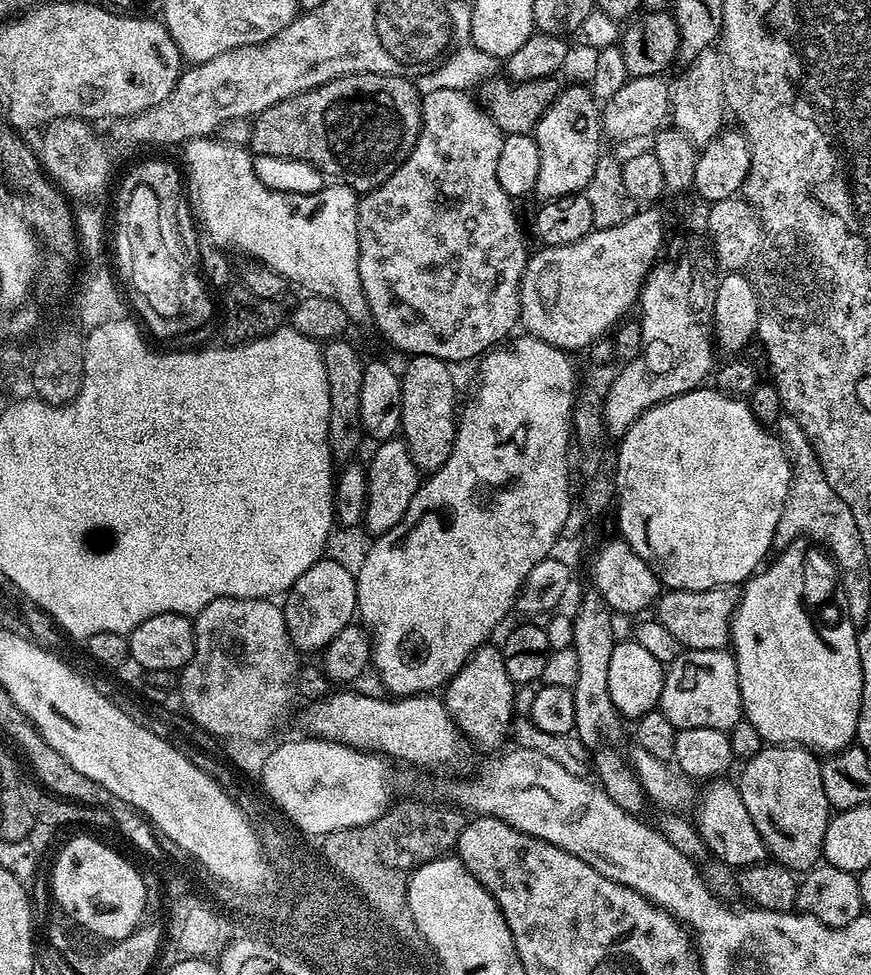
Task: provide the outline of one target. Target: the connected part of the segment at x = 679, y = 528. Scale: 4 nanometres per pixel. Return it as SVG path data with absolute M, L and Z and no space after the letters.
M701 386L694 389L692 392L687 392L681 396L670 398L666 402L656 404L650 410L646 410L636 419L630 426L630 430L626 430L624 436L619 437L618 444L620 449L616 452L616 488L614 487L614 509L616 508L616 520L620 523L619 535L626 543L634 550L634 554L638 554L638 558L642 558L654 570L654 574L660 579L661 585L665 589L671 590L677 588L678 590L710 590L711 588L727 588L729 586L740 586L745 583L765 563L764 555L767 552L773 551L772 539L778 530L778 518L782 518L782 510L784 509L784 500L788 496L788 486L792 483L792 468L788 465L788 459L784 453L784 447L780 445L779 439L765 425L757 422L754 414L748 409L747 403L743 399L735 396L723 396L721 392L717 392L715 387Z

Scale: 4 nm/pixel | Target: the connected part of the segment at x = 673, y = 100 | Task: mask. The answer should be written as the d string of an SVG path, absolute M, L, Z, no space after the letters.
M709 50L698 54L698 58L694 58L685 68L688 69L670 84L670 120L676 131L690 143L703 146L725 127L726 60L719 51Z

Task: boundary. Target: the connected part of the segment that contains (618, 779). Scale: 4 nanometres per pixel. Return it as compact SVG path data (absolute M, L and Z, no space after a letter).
M588 590L576 608L576 614L571 617L573 624L573 640L571 648L578 654L578 682L572 693L576 707L575 735L589 750L595 753L594 776L599 787L622 810L635 814L646 805L646 797L642 786L636 777L636 771L626 759L625 749L620 749L620 711L610 702L610 654L614 654L614 646L618 642L618 635L612 629L614 613L607 602L602 599L599 592Z

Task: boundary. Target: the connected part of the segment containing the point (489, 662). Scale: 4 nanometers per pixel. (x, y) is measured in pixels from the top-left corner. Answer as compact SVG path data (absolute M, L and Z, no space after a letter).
M499 647L479 648L473 656L454 674L442 692L444 705L452 715L452 721L460 729L463 739L477 744L484 752L505 747L504 739L509 739L514 723L513 704L517 685L513 684L510 674L506 674L504 653Z

